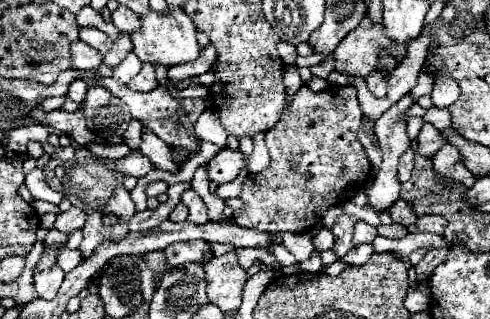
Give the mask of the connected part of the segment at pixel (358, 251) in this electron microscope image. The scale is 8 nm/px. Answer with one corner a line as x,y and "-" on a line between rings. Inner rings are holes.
362,244
359,247
352,248
345,256
342,257
341,261
350,263
350,265
362,265
368,261
368,257
372,255
372,245

